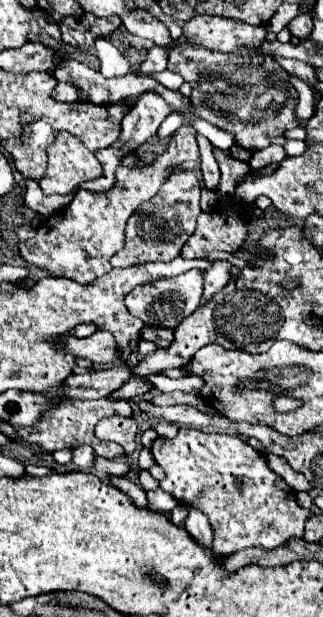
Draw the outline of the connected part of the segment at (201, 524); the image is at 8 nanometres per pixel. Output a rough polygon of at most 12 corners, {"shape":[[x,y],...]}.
{"shape":[[189,508],[185,530],[203,546],[213,546],[209,520]]}

